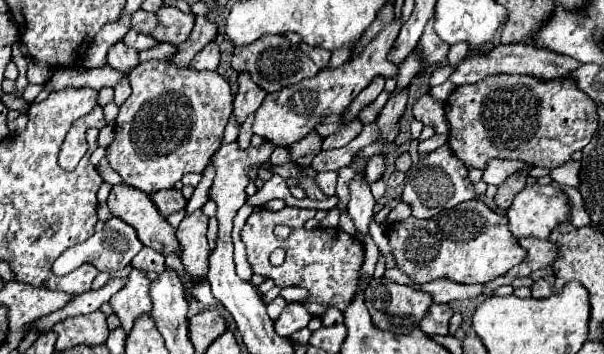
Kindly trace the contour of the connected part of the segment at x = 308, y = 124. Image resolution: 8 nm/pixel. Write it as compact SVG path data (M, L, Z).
M393 18L365 48L361 54L351 58L347 64L339 68L323 68L317 76L301 80L301 84L281 88L279 92L267 94L261 108L255 112L253 120L253 134L261 136L263 140L271 142L273 146L289 148L291 144L303 140L307 134L315 130L315 126L329 114L343 114L343 110L351 104L351 100L375 78L375 76L389 76L397 78L399 68L387 62L387 52L393 46L397 32L401 28L401 20Z

